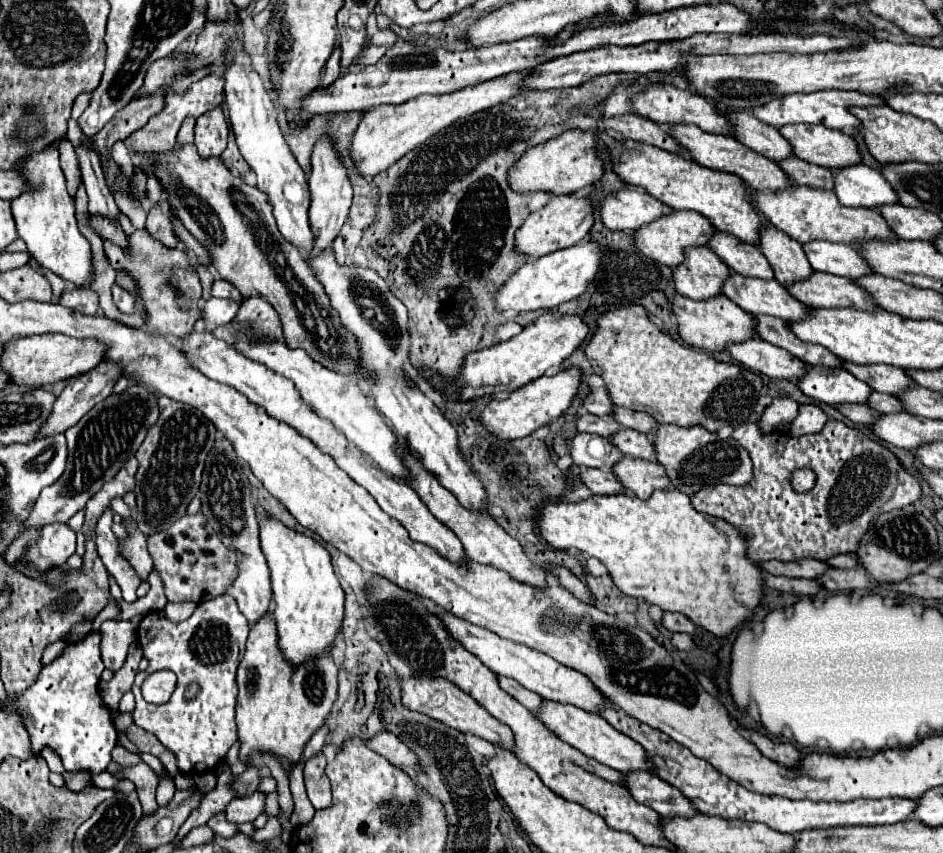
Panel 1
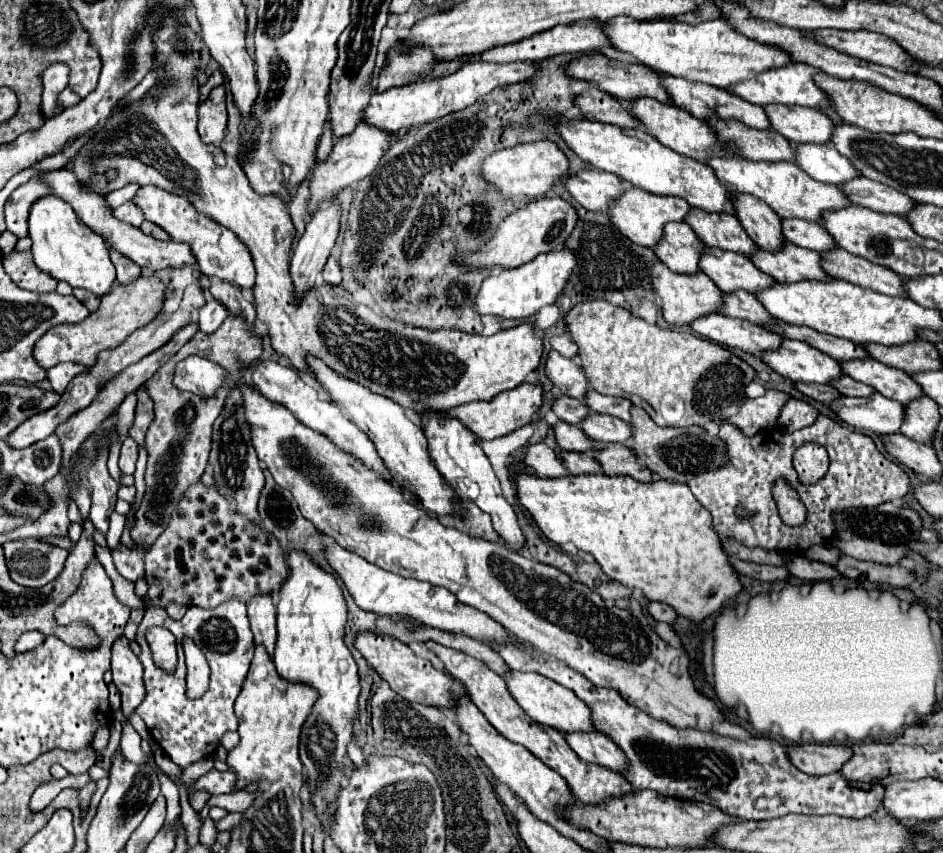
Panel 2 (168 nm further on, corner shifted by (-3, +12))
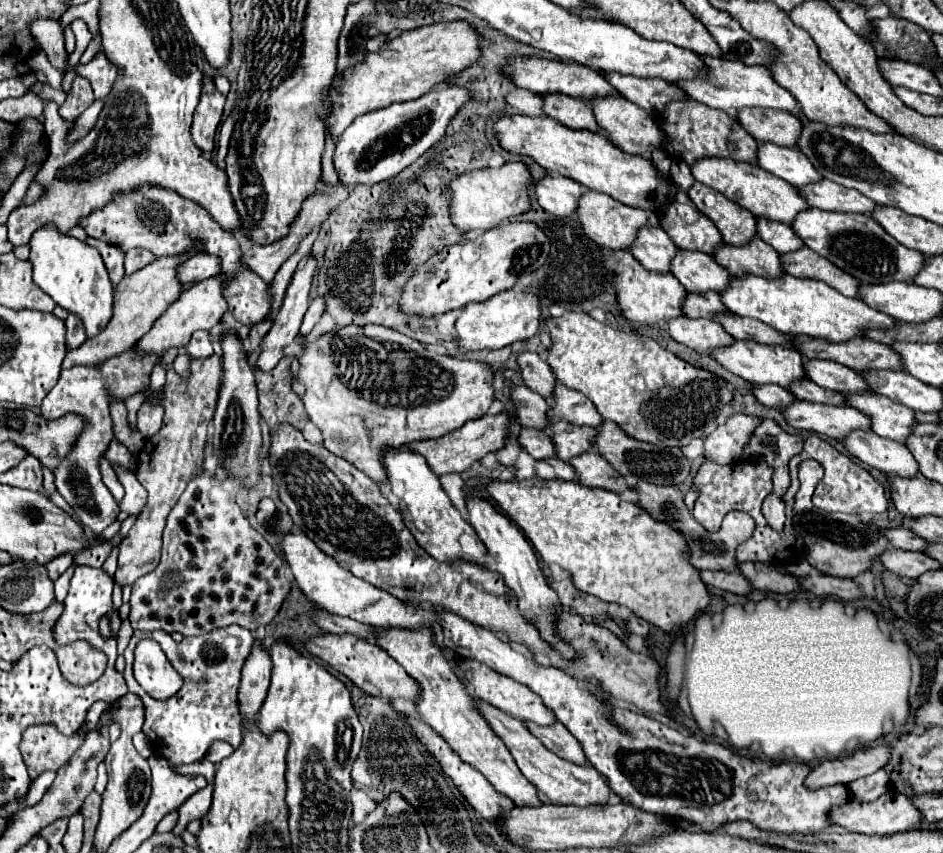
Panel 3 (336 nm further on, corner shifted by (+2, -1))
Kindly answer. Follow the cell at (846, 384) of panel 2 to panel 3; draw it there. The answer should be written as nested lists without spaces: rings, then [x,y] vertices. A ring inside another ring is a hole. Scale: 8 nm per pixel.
[[[800,379],[800,383],[794,381],[788,387],[788,391],[796,399],[804,399],[804,401],[812,401],[812,403],[826,403],[826,405],[844,405],[844,395],[830,391],[830,389],[822,389],[808,379]]]

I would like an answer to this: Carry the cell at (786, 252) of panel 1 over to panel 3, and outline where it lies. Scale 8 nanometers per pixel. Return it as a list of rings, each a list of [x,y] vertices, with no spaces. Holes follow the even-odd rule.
[[[694,183],[690,189],[688,189],[688,197],[690,201],[696,205],[696,209],[700,213],[704,213],[708,219],[712,219],[712,223],[718,227],[720,235],[722,235],[722,241],[726,243],[744,243],[744,239],[756,235],[756,217],[752,213],[748,213],[746,209],[738,207],[736,203],[732,203],[726,195],[702,185],[702,183]],[[712,193],[712,195],[710,195]],[[708,199],[714,199],[714,203],[708,203]]]

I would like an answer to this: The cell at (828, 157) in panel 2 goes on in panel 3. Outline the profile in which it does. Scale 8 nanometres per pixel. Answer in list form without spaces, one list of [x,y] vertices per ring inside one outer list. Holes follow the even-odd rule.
[[[760,143],[756,149],[756,165],[764,171],[788,181],[794,187],[802,187],[804,183],[814,183],[822,179],[816,175],[816,169],[800,155],[800,151],[792,147],[780,147],[774,143]]]

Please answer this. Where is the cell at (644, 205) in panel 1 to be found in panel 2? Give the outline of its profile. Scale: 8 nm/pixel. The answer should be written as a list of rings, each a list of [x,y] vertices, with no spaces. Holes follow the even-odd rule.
[[[583,170],[565,180],[571,196],[587,210],[609,212],[609,204],[625,194],[625,182],[609,172]]]

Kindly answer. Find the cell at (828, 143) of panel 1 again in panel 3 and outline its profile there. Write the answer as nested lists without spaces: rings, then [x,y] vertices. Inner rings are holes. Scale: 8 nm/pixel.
[[[740,109],[736,113],[738,123],[760,143],[776,143],[782,147],[794,147],[796,135],[800,135],[800,119],[788,111],[764,111],[764,109]]]

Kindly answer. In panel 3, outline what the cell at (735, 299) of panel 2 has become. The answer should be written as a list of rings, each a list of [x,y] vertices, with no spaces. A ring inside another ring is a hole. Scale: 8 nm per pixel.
[[[714,291],[706,293],[686,293],[686,299],[682,303],[682,313],[690,319],[712,319],[716,313],[724,313],[726,307],[720,305],[720,297]]]

